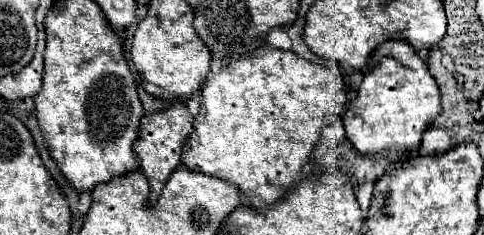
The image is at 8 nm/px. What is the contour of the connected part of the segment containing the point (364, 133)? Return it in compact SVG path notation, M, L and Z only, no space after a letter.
M390 39L372 53L358 97L350 103L342 120L346 137L352 141L354 149L372 155L392 145L406 147L408 151L418 149L424 131L434 123L440 111L436 79L430 75L418 51L402 39Z

